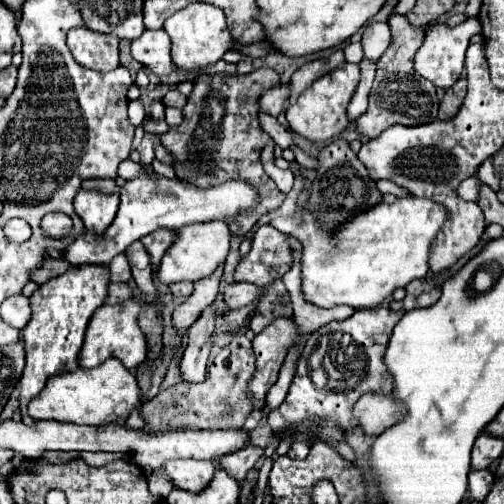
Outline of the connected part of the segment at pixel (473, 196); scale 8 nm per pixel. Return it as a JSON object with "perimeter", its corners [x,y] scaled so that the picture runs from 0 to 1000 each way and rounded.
{"perimeter":[[[935,349],[935,353],[927,353],[923,361],[915,361],[915,369],[911,369],[911,389],[919,393],[919,397],[946,397],[950,393],[950,357],[942,353],[942,349]]]}

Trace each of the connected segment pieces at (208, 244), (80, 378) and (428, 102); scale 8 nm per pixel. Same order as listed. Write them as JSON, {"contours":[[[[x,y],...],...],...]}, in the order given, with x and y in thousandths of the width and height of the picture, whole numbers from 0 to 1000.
{"contours":[[[[427,437],[427,440],[395,440],[395,444],[379,444],[367,448],[363,456],[347,456],[351,472],[347,480],[331,492],[327,508],[319,512],[315,536],[312,536],[312,552],[323,563],[347,563],[359,556],[395,556],[407,552],[415,544],[423,544],[423,536],[450,512],[454,504],[454,484],[458,484],[458,460],[454,448],[442,437]]],[[[220,710],[181,734],[153,730],[149,738],[101,746],[81,782],[58,798],[54,813],[65,833],[117,833],[173,845],[208,841],[244,845],[256,817],[272,806],[276,806],[272,750],[248,726],[240,726],[232,710]]],[[[788,28],[772,32],[768,48],[776,56],[776,91],[748,123],[748,151],[736,175],[732,214],[716,234],[704,238],[704,258],[728,278],[748,274],[760,258],[784,246],[831,250],[859,242],[867,234],[867,214],[871,214],[863,171],[851,159],[823,147],[819,139],[819,111],[839,83],[839,63],[819,56],[804,32],[788,32]]]]}

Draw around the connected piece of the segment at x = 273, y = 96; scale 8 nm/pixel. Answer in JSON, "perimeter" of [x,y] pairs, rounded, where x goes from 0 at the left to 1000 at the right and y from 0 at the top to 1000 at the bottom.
{"perimeter":[[[558,167],[554,175],[546,171],[546,175],[530,179],[530,183],[518,190],[514,206],[518,206],[518,214],[530,218],[538,230],[554,230],[554,222],[562,218],[562,202],[565,202],[573,190],[577,190],[573,167]]]}

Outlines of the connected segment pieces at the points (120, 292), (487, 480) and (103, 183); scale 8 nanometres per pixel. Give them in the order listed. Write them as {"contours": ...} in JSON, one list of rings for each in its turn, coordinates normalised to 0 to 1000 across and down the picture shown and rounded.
{"contours":[[[[216,563],[216,587],[208,595],[208,603],[240,603],[248,595],[256,595],[264,587],[264,575],[256,563]]],[[[946,933],[931,940],[931,984],[958,996],[982,956],[982,937],[974,933]]],[[[175,355],[165,359],[163,373],[171,377],[190,375],[200,381],[232,381],[236,377],[222,355]]]]}

